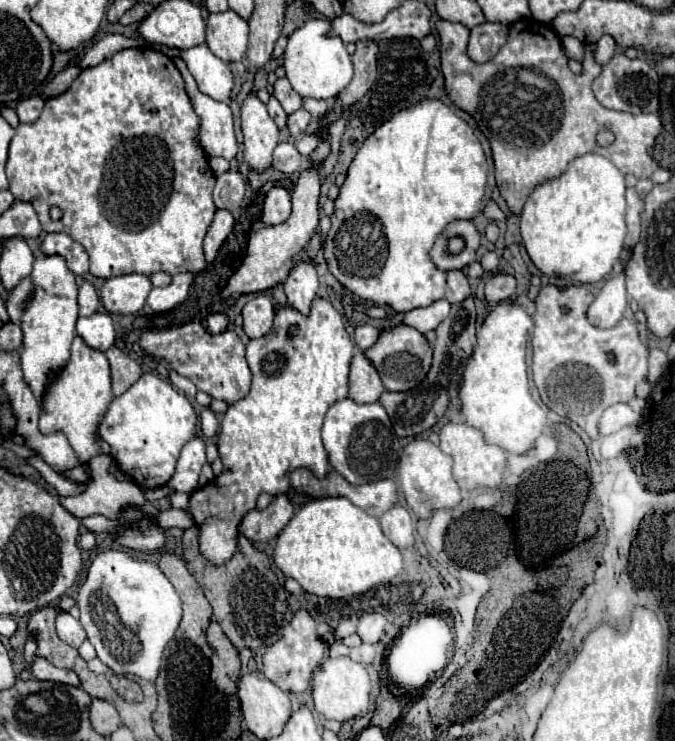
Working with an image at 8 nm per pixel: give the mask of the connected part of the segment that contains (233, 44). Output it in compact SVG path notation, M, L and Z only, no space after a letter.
M234 10L210 14L206 24L206 42L212 54L220 60L242 60L248 50L248 22L244 22Z

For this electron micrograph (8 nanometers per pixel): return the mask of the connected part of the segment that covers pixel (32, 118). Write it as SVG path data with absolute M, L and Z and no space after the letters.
M34 96L34 98L26 98L26 100L18 102L16 114L18 114L20 122L36 122L42 108L44 108L44 100L40 96Z

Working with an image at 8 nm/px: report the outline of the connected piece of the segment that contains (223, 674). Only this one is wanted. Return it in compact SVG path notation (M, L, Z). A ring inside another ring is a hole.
M216 620L210 622L210 628L206 632L208 644L212 646L214 654L212 654L212 672L210 678L220 684L228 684L228 678L238 678L240 676L240 658L236 648L232 646L232 642L226 638L226 634L222 632L222 628L218 626Z

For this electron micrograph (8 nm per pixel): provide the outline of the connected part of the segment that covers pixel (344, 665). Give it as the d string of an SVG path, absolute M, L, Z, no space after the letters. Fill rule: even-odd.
M348 656L342 658L328 658L316 670L312 678L312 696L314 708L328 720L352 720L368 712L370 704L370 678L362 664L352 662Z

